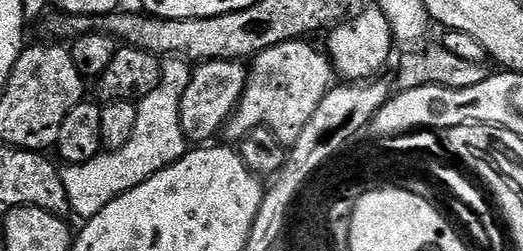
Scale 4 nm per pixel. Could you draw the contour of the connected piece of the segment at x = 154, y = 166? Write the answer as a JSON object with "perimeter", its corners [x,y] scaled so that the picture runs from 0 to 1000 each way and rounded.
{"perimeter":[[[352,231],[317,235],[308,259],[304,343],[296,343],[296,359],[289,359],[289,375],[281,375],[281,390],[260,402],[258,522],[250,530],[250,554],[245,558],[243,582],[195,598],[182,629],[174,629],[174,645],[124,653],[115,673],[124,753],[132,761],[138,857],[155,861],[157,880],[182,869],[182,853],[189,853],[189,837],[197,837],[197,821],[212,821],[212,805],[220,805],[220,789],[258,757],[258,741],[273,741],[273,725],[281,725],[281,709],[304,693],[304,677],[312,677],[354,625],[358,562],[346,498],[346,410],[350,375],[358,375],[358,327],[365,327],[367,307],[369,271],[363,243]]]}

